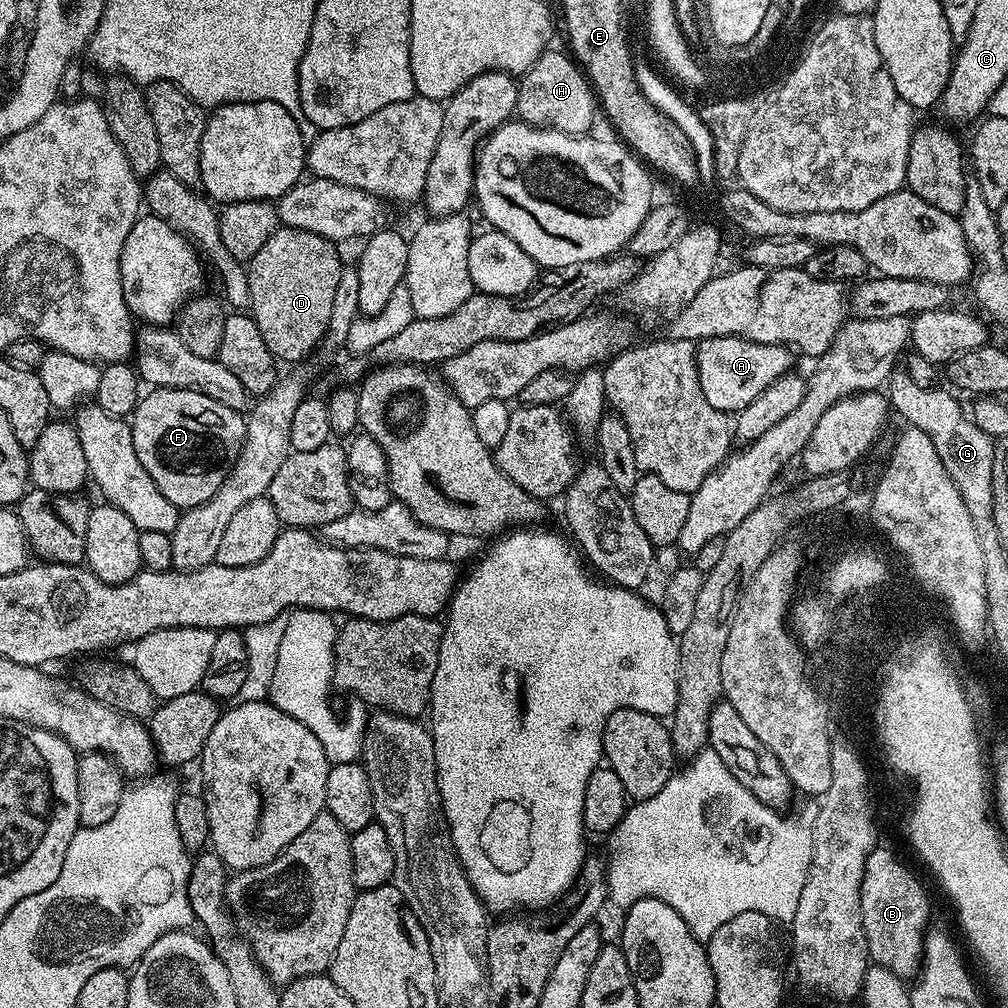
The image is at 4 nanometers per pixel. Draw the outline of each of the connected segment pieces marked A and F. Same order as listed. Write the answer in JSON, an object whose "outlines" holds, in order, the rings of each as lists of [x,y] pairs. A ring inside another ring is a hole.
{"outlines":[[[[715,336],[699,341],[696,365],[702,394],[706,394],[706,402],[710,402],[714,410],[725,414],[741,412],[766,386],[793,371],[792,355],[793,349],[783,344],[763,344],[743,340],[741,336]]],[[[152,388],[149,393],[141,395],[130,417],[138,462],[175,508],[196,508],[216,493],[234,466],[244,445],[245,417],[194,390]]]]}

